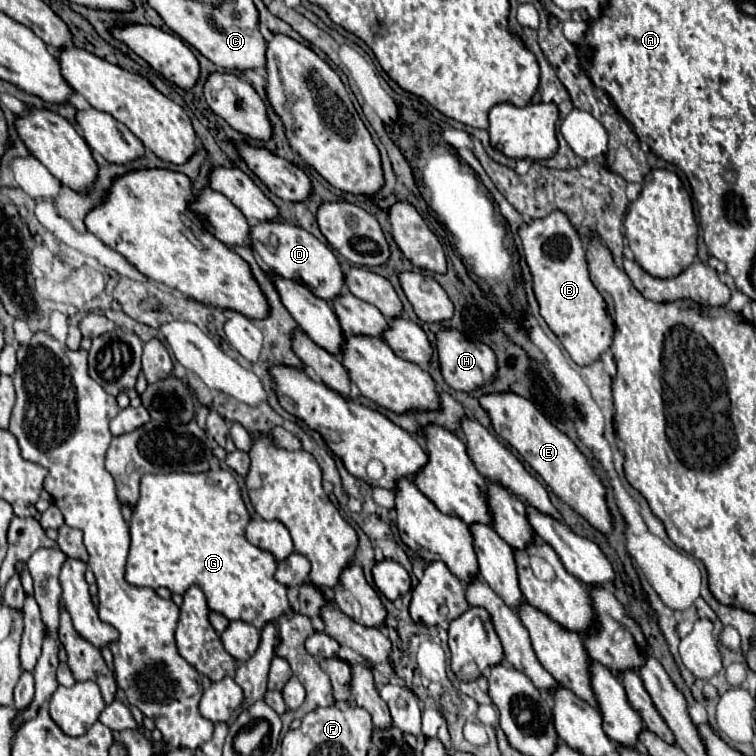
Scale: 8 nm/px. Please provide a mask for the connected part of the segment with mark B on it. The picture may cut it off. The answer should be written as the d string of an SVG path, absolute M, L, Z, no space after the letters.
M552 211L542 219L524 223L518 233L522 239L526 265L532 273L532 285L540 305L540 315L556 333L576 365L586 367L594 363L612 345L614 321L606 311L606 301L590 281L584 245L576 229L564 213Z

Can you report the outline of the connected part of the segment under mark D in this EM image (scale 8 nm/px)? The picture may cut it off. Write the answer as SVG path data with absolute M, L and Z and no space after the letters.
M266 221L252 227L252 249L276 275L306 285L316 297L324 301L334 301L344 291L344 273L332 249L292 223Z

